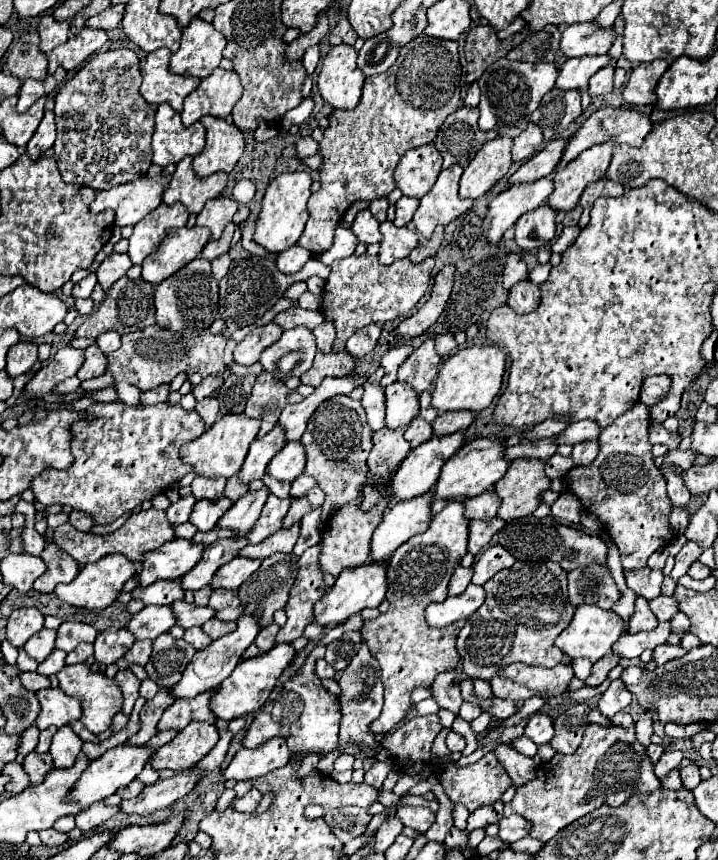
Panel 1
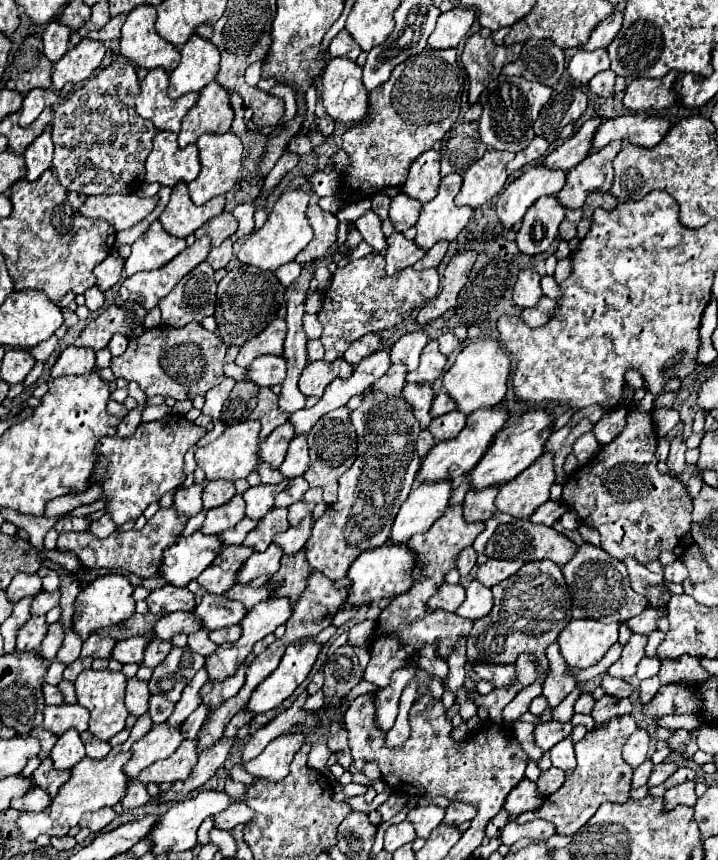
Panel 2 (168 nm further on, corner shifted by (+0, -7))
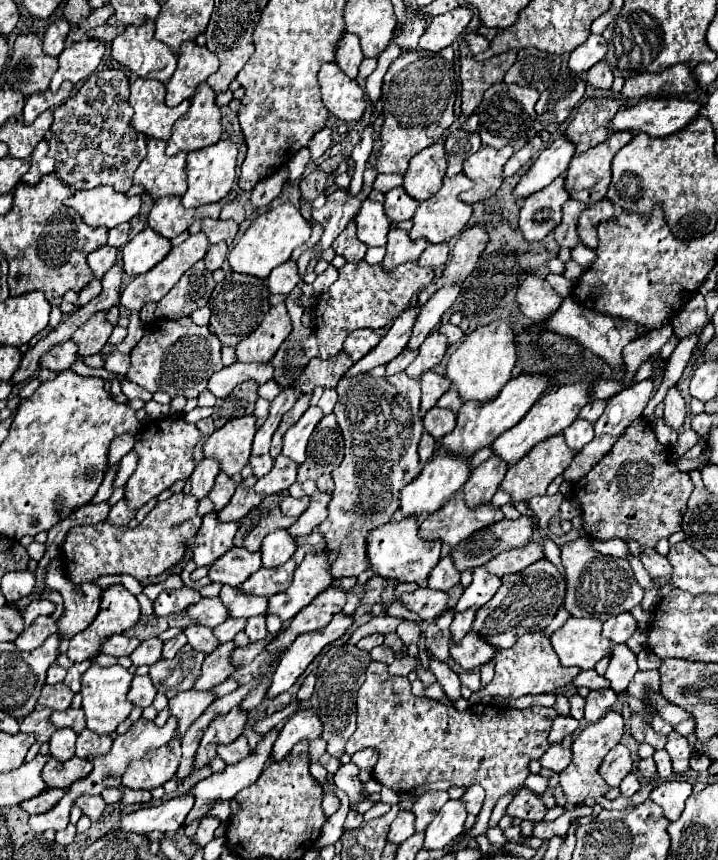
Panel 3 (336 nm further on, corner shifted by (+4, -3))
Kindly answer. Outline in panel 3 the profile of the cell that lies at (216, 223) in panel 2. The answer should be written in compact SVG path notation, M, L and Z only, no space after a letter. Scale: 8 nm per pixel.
M201 219L201 221L195 221L191 227L189 227L189 233L199 233L203 231L209 239L209 243L221 243L221 241L227 241L231 237L237 235L237 229L239 225L235 221L223 221L223 219Z

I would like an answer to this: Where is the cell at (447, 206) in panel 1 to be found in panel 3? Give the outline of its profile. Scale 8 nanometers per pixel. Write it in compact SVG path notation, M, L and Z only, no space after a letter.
M459 173L455 177L445 177L443 187L431 199L419 203L415 217L413 217L413 229L409 231L409 237L411 239L427 239L429 243L443 243L443 241L449 241L453 235L461 233L471 217L471 205L459 201L457 195L471 187L473 187L473 181L469 177L465 177L463 173Z

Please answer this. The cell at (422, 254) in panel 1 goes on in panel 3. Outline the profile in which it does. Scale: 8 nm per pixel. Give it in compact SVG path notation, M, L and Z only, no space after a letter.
M437 243L437 245L427 245L417 263L423 267L439 267L447 261L447 257L449 257L447 243Z

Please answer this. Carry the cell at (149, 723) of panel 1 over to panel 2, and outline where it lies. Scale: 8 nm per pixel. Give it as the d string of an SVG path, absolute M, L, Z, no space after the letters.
M199 669L195 673L195 677L189 681L189 685L183 689L183 695L179 699L179 703L175 705L175 711L173 715L167 719L169 725L181 725L199 705L201 705L201 697L199 697L199 691L201 687L207 683L209 675L207 675L207 669Z

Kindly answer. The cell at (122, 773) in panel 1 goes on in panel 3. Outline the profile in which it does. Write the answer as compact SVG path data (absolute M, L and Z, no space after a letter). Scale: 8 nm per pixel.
M183 691L177 697L169 699L169 705L155 717L155 725L165 725L169 717L177 719L177 733L175 737L183 737L189 725L207 709L207 705L215 699L211 691Z

